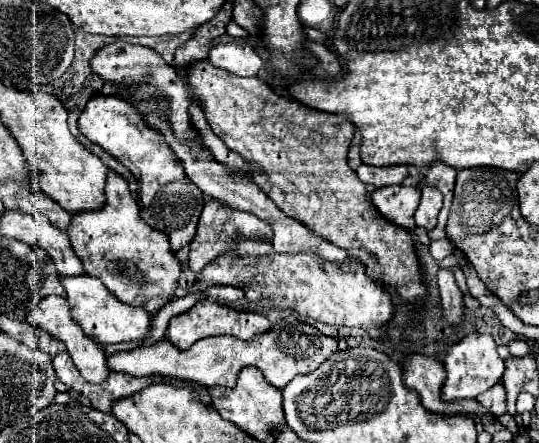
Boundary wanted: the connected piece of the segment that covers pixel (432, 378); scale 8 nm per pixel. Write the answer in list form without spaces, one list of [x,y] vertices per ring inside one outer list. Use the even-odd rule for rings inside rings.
[[[406,353],[406,361],[402,367],[402,379],[406,387],[418,393],[422,407],[428,411],[438,411],[446,415],[448,413],[470,413],[470,415],[488,413],[474,399],[452,401],[452,403],[444,403],[440,399],[440,389],[446,379],[446,371],[442,363],[436,361],[434,357],[426,357],[420,353]]]

